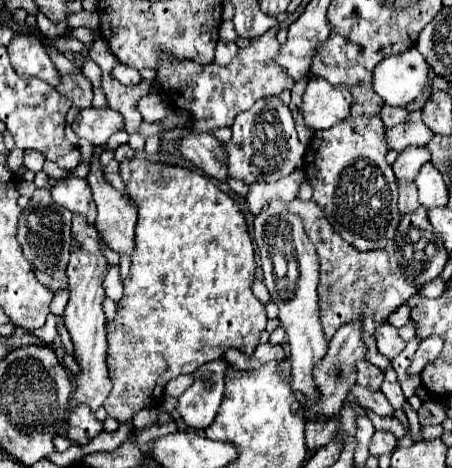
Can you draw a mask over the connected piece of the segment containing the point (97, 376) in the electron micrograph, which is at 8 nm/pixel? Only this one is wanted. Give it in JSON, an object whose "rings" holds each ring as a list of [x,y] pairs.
{"rings":[[[74,216],[72,220],[72,254],[70,262],[66,268],[68,276],[68,290],[70,290],[70,300],[64,310],[64,326],[70,332],[72,344],[74,344],[74,358],[80,364],[80,372],[76,374],[74,382],[74,398],[80,404],[90,406],[92,412],[96,412],[106,396],[110,394],[110,378],[108,378],[108,368],[106,368],[106,316],[102,310],[102,300],[104,300],[104,288],[102,288],[102,272],[106,266],[106,258],[102,256],[100,248],[102,234],[96,230],[96,226],[88,224],[86,218]]]}

